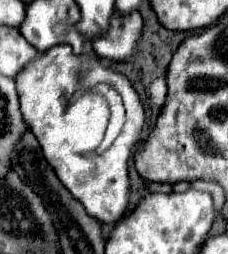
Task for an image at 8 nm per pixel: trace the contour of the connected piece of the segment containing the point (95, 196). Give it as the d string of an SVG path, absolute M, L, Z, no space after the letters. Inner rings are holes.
M58 44L50 48L48 52L38 54L38 58L26 66L18 78L16 78L16 88L20 94L20 110L24 114L24 120L28 122L30 130L36 134L44 156L48 158L48 164L54 168L58 174L58 180L70 190L78 202L86 208L86 212L100 222L116 224L122 220L124 210L130 202L130 176L128 176L128 160L134 154L136 144L140 142L142 128L146 124L146 114L144 114L144 104L134 90L132 82L120 74L108 68L98 56L94 54L74 54L68 44ZM98 82L110 84L124 100L126 108L126 122L120 132L120 136L112 142L112 146L102 152L94 154L96 148L100 146L100 140L104 138L104 124L108 124L110 116L110 106L104 96L102 98L102 118L94 124L94 144L74 144L68 142L72 138L72 132L68 134L68 116L66 110L72 104L72 92L78 86L96 86Z

